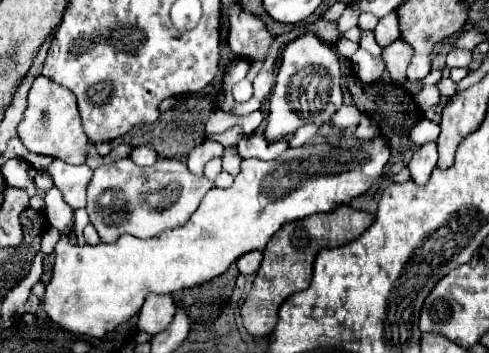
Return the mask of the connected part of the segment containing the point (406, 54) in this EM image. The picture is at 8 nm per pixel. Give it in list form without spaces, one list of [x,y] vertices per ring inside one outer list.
[[[398,38],[398,42],[392,42],[392,46],[386,46],[382,50],[382,56],[386,60],[386,66],[392,74],[392,80],[398,84],[400,76],[406,74],[406,66],[412,60],[412,48],[406,46],[406,42],[402,38]]]

